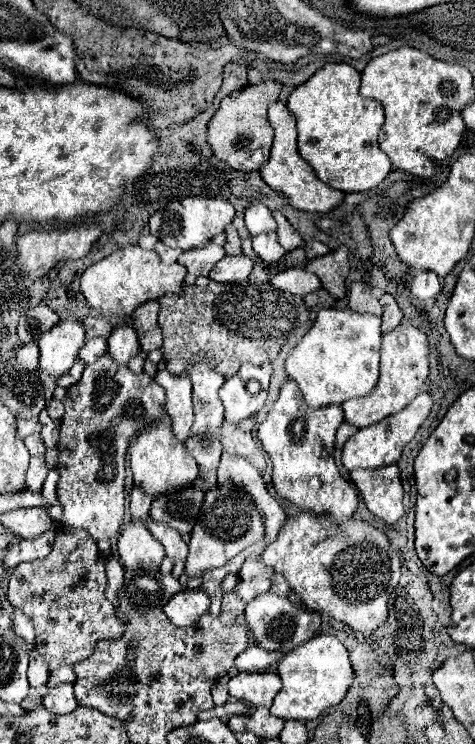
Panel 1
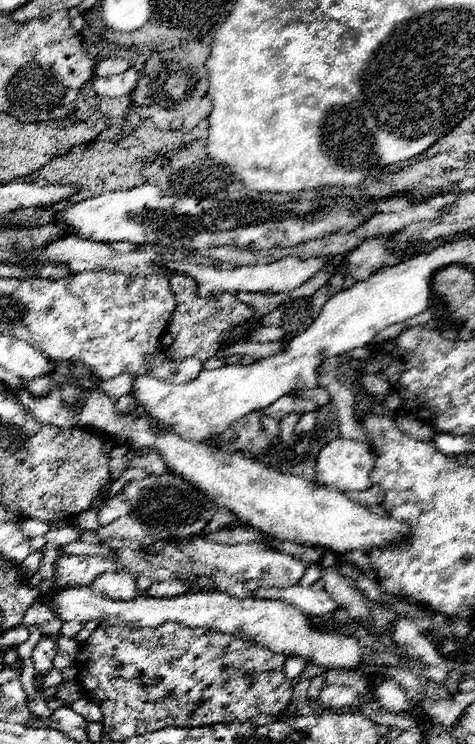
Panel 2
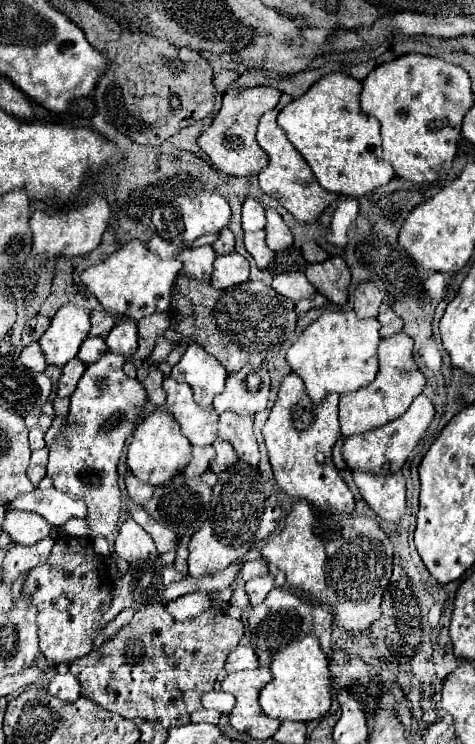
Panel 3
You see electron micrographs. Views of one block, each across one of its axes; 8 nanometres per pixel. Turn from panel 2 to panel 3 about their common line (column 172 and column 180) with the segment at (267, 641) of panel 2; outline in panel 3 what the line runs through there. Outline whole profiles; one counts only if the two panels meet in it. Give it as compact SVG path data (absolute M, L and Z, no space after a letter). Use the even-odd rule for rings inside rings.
M192 592L192 594L180 596L180 598L166 604L168 614L178 622L196 618L202 612L206 612L208 608L210 608L210 596L206 592Z

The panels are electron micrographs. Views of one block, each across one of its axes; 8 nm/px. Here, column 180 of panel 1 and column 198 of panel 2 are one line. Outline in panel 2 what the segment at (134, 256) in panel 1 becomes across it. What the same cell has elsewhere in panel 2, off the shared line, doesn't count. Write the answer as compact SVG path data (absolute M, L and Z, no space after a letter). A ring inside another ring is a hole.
M296 256L290 258L282 258L276 260L272 264L260 264L260 266L240 266L234 270L214 270L210 266L198 266L198 264L190 264L190 262L156 262L156 266L166 264L168 268L180 272L180 274L190 274L196 284L198 284L198 292L202 296L214 296L214 294L222 294L222 292L232 292L232 290L242 290L242 292L284 292L284 290L292 290L294 286L304 284L310 276L314 276L314 272L318 272L320 268L328 266L328 264L338 264L342 262L344 256L336 256L334 260L324 260L324 258L314 258L314 260L298 260Z

